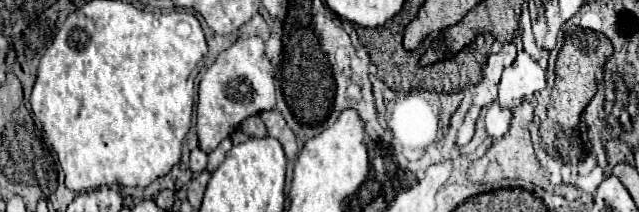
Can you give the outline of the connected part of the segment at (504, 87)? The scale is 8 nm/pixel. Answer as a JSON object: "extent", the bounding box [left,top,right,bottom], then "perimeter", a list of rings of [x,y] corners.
{"extent":[495,51,545,109],"perimeter":[[[519,51],[515,61],[503,69],[495,101],[501,109],[513,109],[521,99],[541,89],[545,89],[545,71],[525,51]]]}

